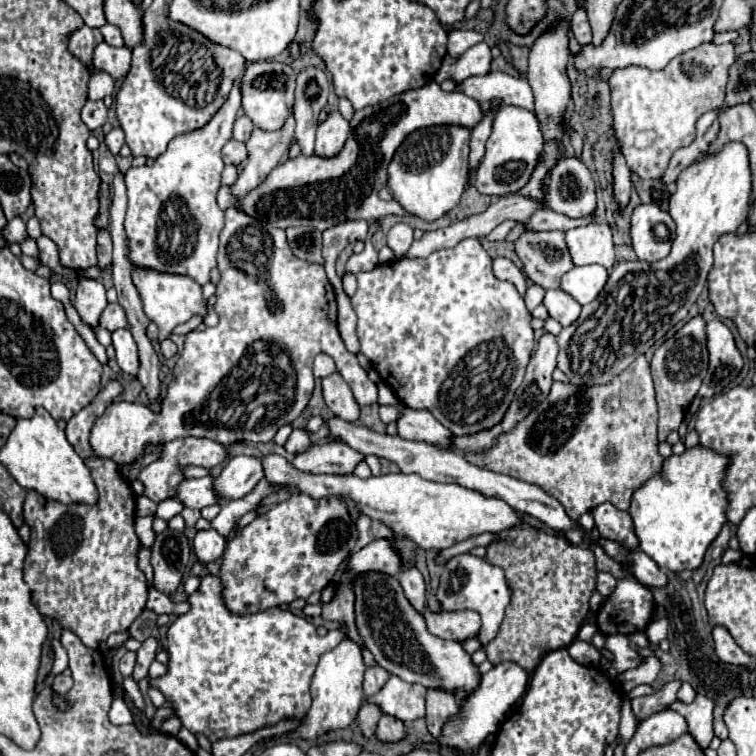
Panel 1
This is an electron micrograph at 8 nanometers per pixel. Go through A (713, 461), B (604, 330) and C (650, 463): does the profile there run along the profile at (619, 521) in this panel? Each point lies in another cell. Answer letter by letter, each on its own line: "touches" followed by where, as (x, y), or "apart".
A: touches (634, 528)
B: apart
C: touches (610, 504)

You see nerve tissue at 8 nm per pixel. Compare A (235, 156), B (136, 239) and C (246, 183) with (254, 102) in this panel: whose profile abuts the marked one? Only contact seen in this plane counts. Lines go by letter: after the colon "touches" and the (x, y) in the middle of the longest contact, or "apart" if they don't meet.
A: apart
B: touches (240, 95)
C: touches (273, 130)

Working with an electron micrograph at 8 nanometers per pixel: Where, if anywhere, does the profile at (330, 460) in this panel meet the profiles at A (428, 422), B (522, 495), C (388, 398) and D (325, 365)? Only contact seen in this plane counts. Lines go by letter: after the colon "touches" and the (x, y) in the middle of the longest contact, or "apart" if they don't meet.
A: apart
B: touches (351, 446)
C: apart
D: apart

